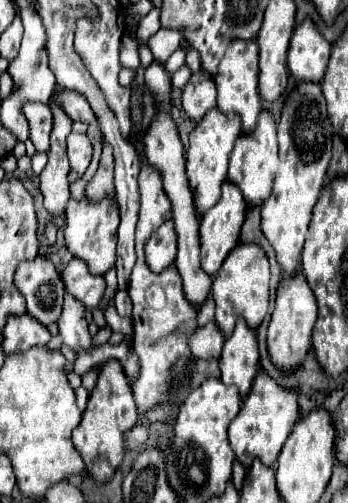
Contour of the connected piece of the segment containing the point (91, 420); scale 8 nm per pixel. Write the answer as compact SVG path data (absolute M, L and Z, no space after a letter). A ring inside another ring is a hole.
M108 360L100 368L98 382L90 394L88 406L84 410L84 418L80 426L74 430L72 442L82 460L86 462L88 474L94 476L96 482L106 482L112 478L114 470L120 466L122 456L124 456L124 444L122 444L122 434L124 430L132 428L138 420L136 404L132 398L130 390L130 380L118 360Z

